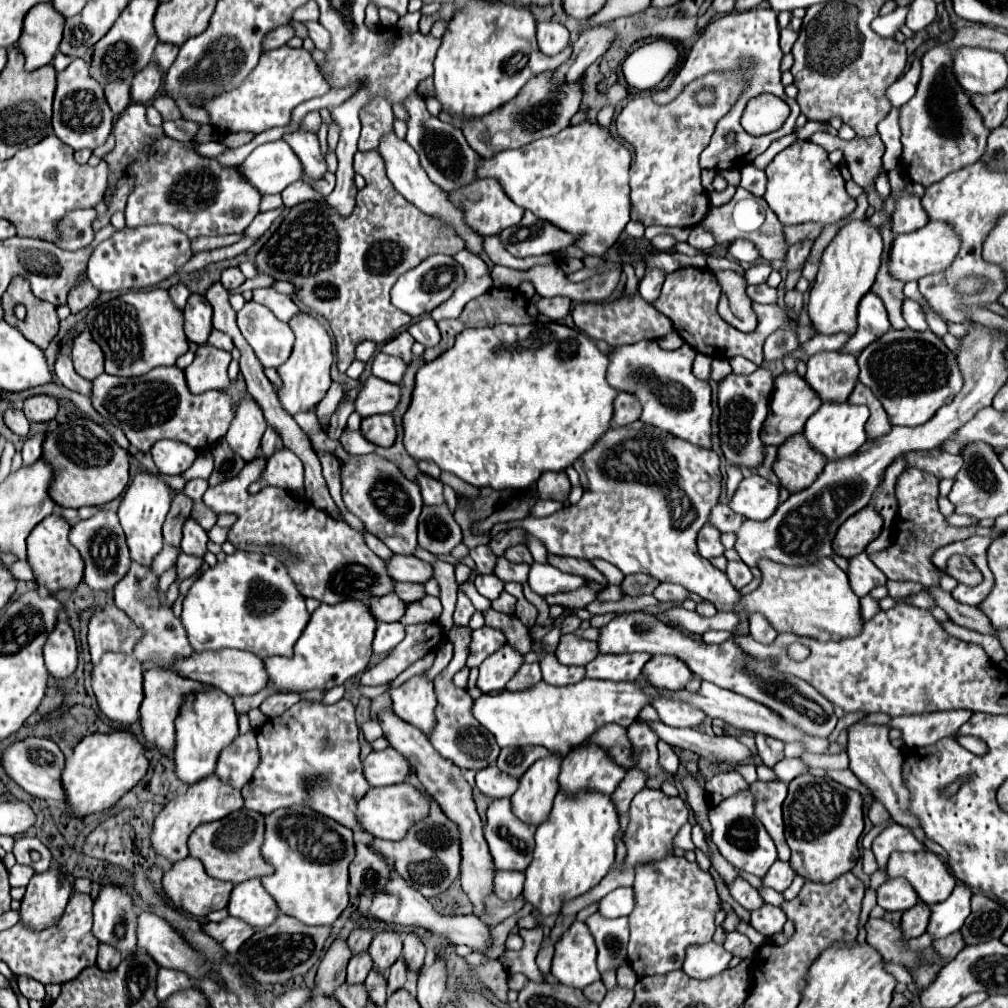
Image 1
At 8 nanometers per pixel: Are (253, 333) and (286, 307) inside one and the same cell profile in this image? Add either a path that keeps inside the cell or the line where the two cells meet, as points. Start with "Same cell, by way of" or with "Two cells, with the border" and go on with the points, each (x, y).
Two cells, with the border (252, 300), (268, 307), (280, 321), (288, 322)

